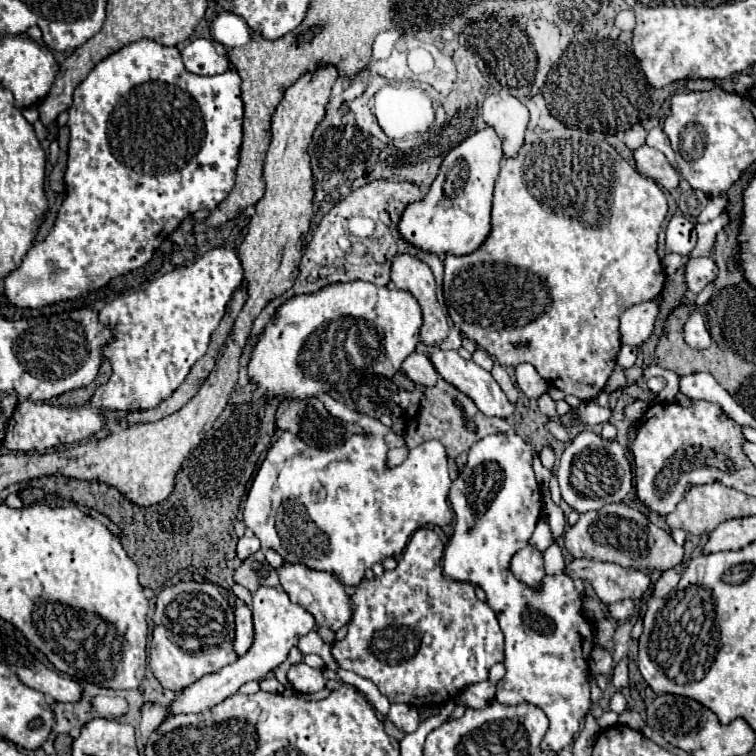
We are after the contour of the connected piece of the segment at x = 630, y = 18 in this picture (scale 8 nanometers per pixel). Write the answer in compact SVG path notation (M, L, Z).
M626 9L626 11L618 13L618 17L616 17L616 27L618 29L632 33L634 25L636 25L636 19L634 19L634 11L632 9Z

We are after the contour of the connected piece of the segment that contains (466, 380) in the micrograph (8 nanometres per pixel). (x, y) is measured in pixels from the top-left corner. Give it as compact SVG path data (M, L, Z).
M434 349L432 355L430 355L430 361L432 365L436 367L436 371L448 381L452 383L454 387L458 387L462 393L466 393L482 413L490 415L490 417L502 417L502 419L508 419L514 415L514 403L508 401L508 397L500 391L500 385L494 381L494 377L478 367L474 361L466 361L458 355L458 351L442 351L442 349Z

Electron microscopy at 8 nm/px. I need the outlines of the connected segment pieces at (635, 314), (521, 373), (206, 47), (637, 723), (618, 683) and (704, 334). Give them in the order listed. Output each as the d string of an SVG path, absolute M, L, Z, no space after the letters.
M658 299L626 309L620 317L622 345L642 345L654 329L656 315L658 315Z
M528 363L516 367L516 385L528 399L538 399L548 389L548 383Z
M194 39L182 49L182 63L194 75L218 75L228 71L230 63L226 57L214 51L214 45L208 39Z
M624 711L622 715L620 715L620 723L622 725L628 725L628 727L632 727L632 729L642 729L646 723L644 723L644 719L640 717L640 713L636 713L636 711Z
M624 659L612 671L612 685L616 691L622 691L628 687L628 663Z
M692 311L686 325L684 325L684 341L692 349L706 349L710 347L710 333L706 329L704 317L698 311Z

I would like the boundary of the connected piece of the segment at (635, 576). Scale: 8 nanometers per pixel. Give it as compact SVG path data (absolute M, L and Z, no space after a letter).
M572 559L564 569L572 579L592 581L598 599L606 605L620 599L642 599L652 589L650 573L624 571L614 563L600 563L590 559Z

